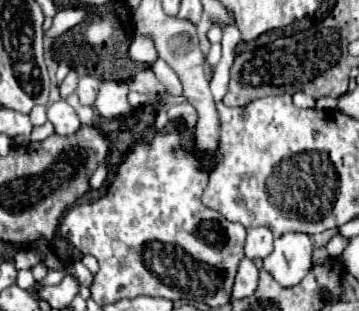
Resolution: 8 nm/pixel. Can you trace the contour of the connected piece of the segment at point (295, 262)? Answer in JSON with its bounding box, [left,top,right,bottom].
[263,233,313,287]

